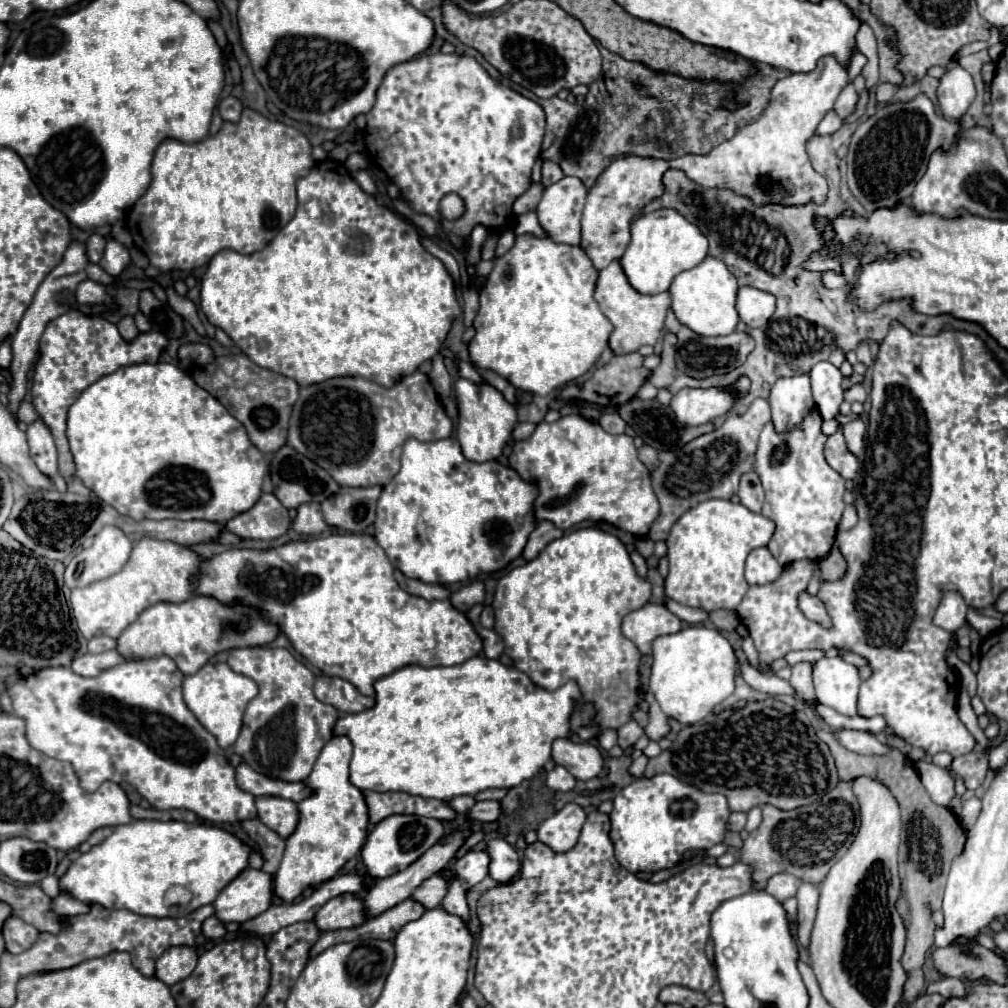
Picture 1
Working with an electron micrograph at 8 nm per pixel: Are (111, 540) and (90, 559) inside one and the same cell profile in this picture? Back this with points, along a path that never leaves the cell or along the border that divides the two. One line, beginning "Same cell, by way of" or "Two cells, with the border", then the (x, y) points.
Same cell, by way of (98, 544)

